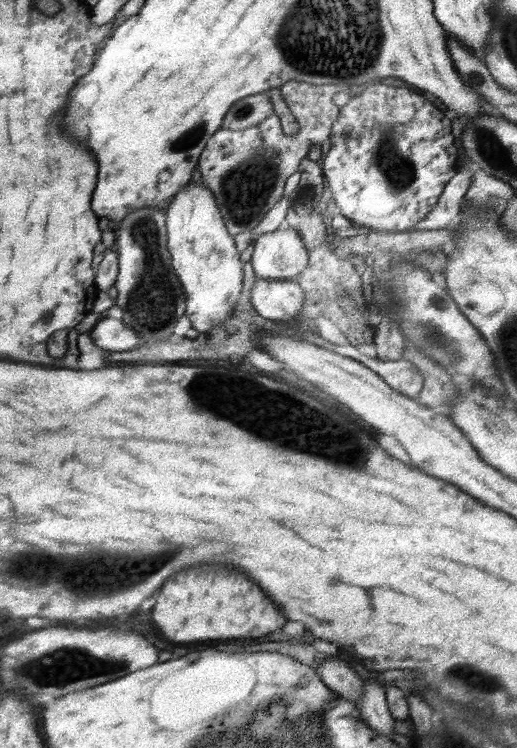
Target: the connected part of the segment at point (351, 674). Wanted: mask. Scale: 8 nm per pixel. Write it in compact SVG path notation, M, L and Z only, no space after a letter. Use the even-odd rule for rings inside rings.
M337 656L318 662L314 667L330 690L342 699L358 702L364 689L363 680L348 662Z

